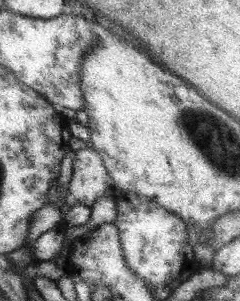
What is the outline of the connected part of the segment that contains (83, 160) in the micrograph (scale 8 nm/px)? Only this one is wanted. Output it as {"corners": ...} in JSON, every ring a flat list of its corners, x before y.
{"corners":[[93,148,74,151,73,173,68,191,73,202,93,206,98,197,111,195,116,199,121,191,108,174,100,154]]}

